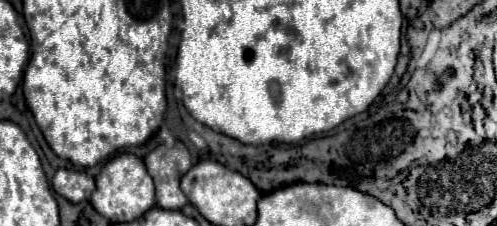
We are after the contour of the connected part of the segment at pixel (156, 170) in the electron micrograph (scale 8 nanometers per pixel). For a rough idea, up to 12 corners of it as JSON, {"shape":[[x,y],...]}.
{"shape":[[183,142],[159,144],[145,156],[157,206],[181,210],[179,188],[191,168]]}

